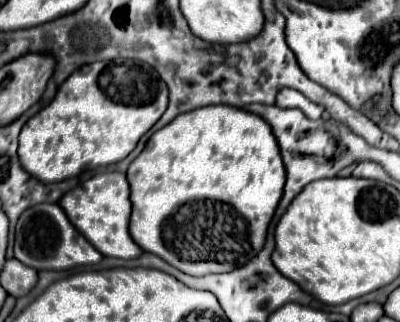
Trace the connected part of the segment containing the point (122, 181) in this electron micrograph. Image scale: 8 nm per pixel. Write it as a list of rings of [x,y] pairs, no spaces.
[[[122,172],[94,174],[76,188],[68,190],[58,204],[64,208],[66,216],[78,228],[78,232],[84,234],[90,240],[90,244],[100,250],[100,254],[122,260],[132,260],[142,254],[140,246],[128,234],[132,204],[130,204],[130,186],[126,174]]]

